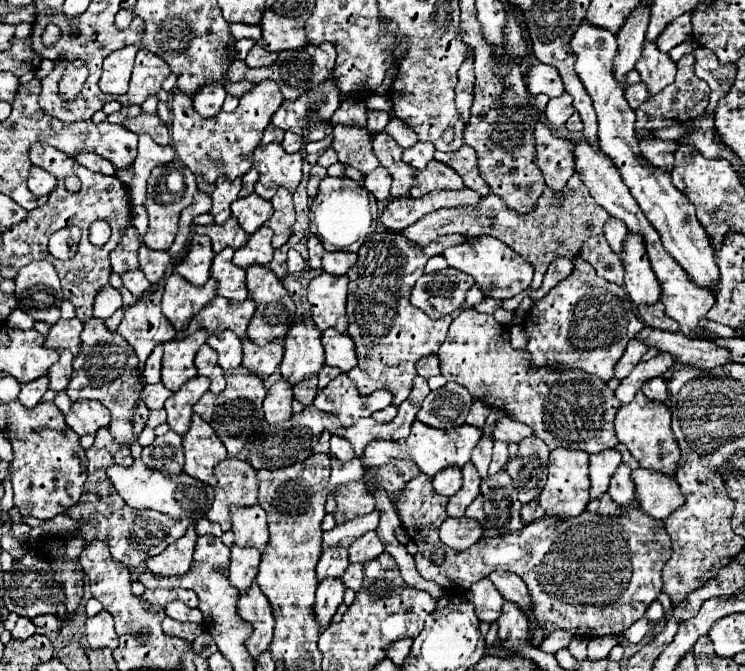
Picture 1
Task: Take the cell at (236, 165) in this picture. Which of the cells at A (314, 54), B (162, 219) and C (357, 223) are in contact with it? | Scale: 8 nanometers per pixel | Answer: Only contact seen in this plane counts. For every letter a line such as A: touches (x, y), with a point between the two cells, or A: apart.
A: touches (275, 82)
B: touches (186, 166)
C: apart

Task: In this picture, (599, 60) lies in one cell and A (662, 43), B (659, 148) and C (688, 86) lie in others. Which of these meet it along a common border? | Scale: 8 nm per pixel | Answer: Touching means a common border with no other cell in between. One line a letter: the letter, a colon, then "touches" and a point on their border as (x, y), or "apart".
A: apart
B: touches (648, 162)
C: touches (635, 120)

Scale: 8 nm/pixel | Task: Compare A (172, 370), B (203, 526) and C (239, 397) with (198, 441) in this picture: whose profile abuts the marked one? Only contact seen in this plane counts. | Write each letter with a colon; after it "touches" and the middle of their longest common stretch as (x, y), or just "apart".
A: apart
B: apart
C: touches (214, 432)

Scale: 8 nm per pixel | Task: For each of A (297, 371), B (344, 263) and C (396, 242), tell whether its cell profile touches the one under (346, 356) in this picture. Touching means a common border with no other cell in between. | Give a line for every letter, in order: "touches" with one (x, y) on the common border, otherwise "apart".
A: touches (323, 348)
B: apart
C: touches (355, 350)

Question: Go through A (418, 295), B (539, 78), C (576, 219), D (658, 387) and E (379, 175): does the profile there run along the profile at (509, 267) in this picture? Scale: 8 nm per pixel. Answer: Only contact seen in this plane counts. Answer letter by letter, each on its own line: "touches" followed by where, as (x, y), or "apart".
A: touches (464, 271)
B: apart
C: touches (512, 249)
D: apart
E: apart

